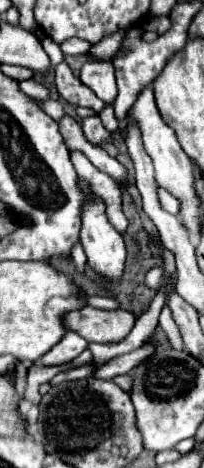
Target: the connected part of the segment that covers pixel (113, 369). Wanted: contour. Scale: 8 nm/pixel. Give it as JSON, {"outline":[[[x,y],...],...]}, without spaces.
{"outline":[[[155,343],[151,345],[143,345],[127,355],[119,355],[107,363],[103,363],[101,367],[97,367],[93,371],[93,377],[99,377],[99,379],[113,379],[117,375],[125,375],[125,373],[131,373],[143,359],[147,359],[151,353],[155,351]]]}

